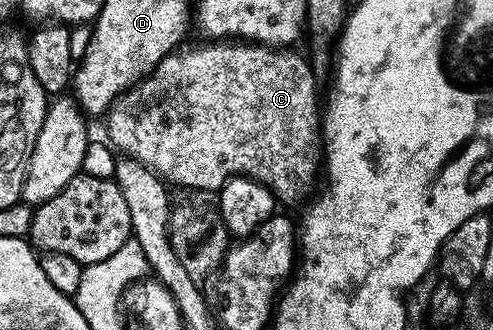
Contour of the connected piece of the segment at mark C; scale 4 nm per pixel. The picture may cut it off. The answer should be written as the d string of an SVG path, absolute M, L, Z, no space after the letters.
M204 42L197 48L188 48L185 52L173 50L158 62L155 69L143 80L127 88L106 113L108 120L108 136L112 139L111 147L125 157L132 157L154 172L169 185L181 184L184 188L201 188L204 192L215 193L232 176L248 176L265 184L277 201L292 204L296 200L296 192L304 192L316 180L316 171L322 168L322 100L316 97L317 73L312 71L312 65L298 53L284 46L269 46L251 42Z

